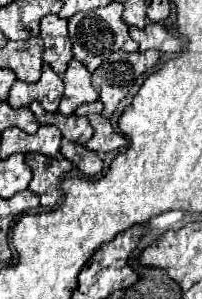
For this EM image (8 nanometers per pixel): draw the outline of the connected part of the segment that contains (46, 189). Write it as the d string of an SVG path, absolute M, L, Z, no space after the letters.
M36 152L26 154L26 162L28 168L32 170L32 182L28 188L40 196L40 206L44 208L56 206L60 200L58 184L72 164L64 158L48 158Z

